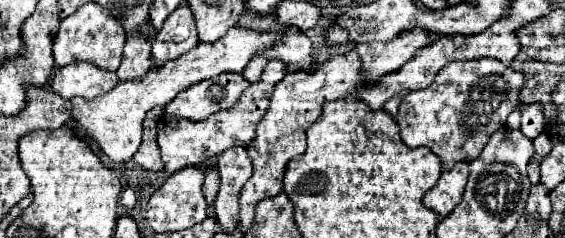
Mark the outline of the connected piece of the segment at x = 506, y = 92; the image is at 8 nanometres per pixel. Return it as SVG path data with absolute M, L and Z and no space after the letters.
M477 59L447 63L429 87L403 97L397 115L401 139L407 147L429 147L439 155L443 171L451 171L457 161L479 157L489 135L503 127L507 115L519 105L521 87L523 75L505 67L501 61Z

